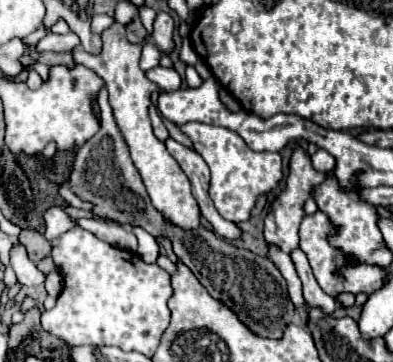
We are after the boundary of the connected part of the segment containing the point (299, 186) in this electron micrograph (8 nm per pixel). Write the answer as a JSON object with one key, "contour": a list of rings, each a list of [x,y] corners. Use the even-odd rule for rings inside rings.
{"contour":[[[294,147],[292,157],[290,157],[290,173],[286,177],[286,187],[270,203],[270,209],[268,209],[266,219],[264,219],[264,237],[266,237],[268,243],[278,245],[286,253],[290,253],[292,249],[298,247],[298,227],[300,227],[300,221],[304,217],[304,209],[302,207],[304,207],[306,199],[310,197],[312,187],[314,185],[320,185],[324,179],[326,179],[326,175],[324,173],[318,173],[312,167],[312,161],[310,161],[308,151],[304,151],[302,147]]]}

